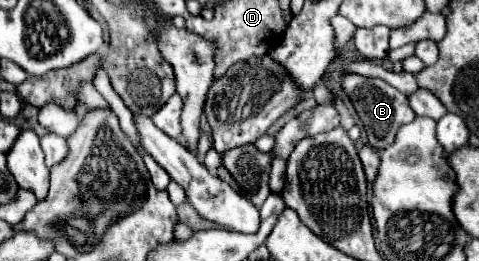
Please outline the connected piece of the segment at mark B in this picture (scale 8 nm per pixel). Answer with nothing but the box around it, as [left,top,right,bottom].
[342,75,416,149]

